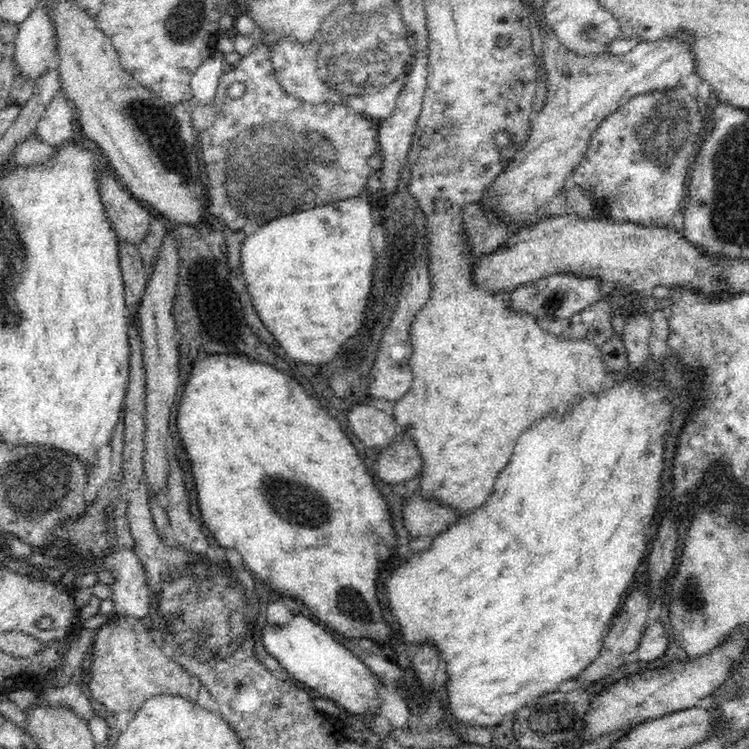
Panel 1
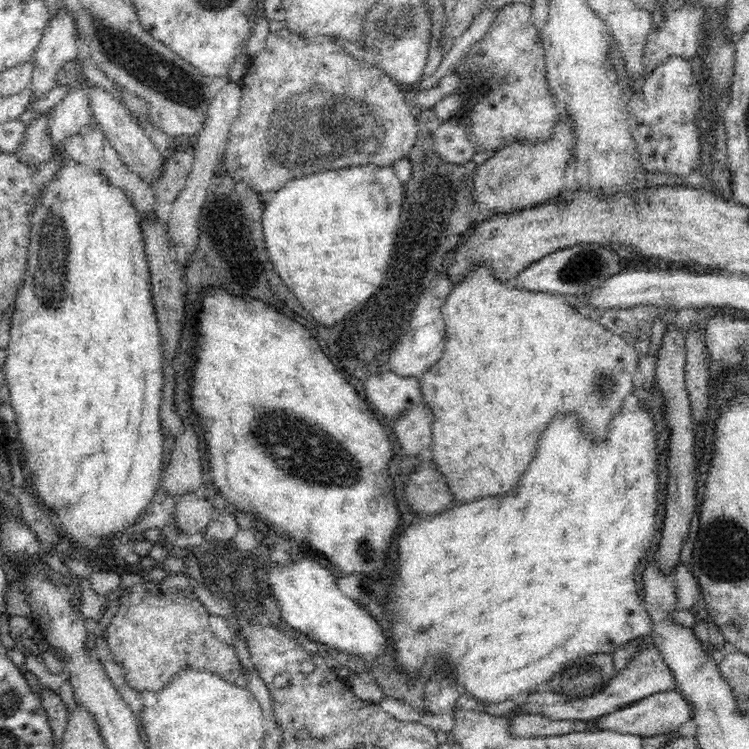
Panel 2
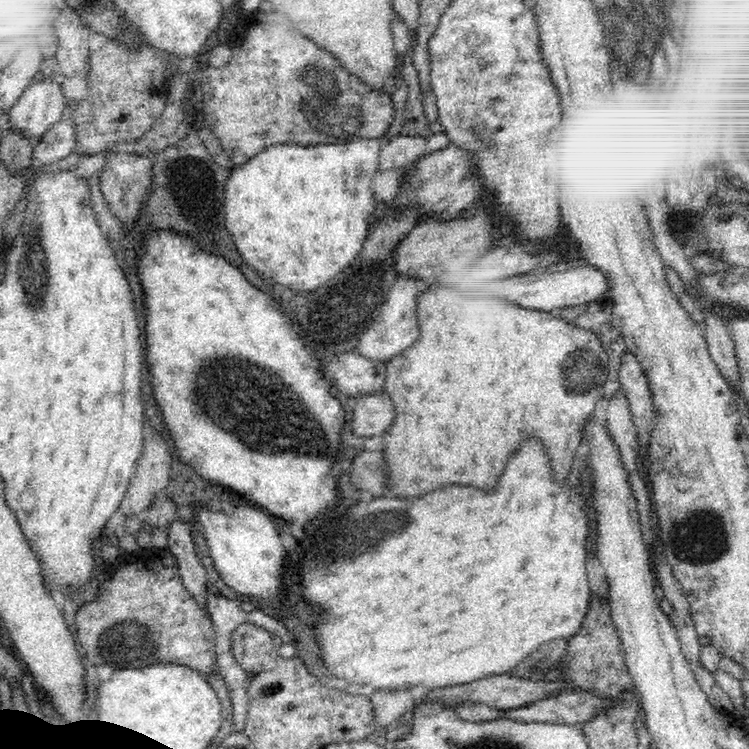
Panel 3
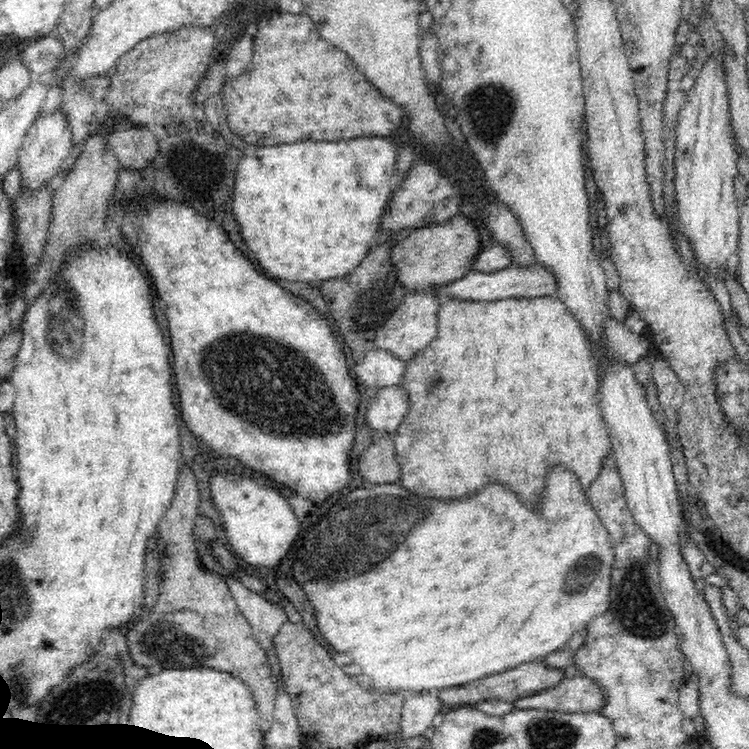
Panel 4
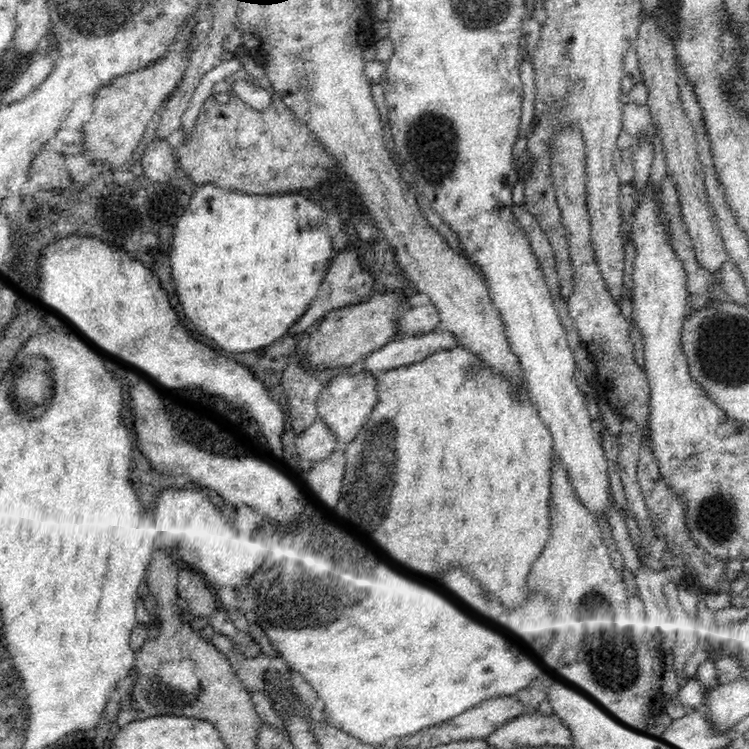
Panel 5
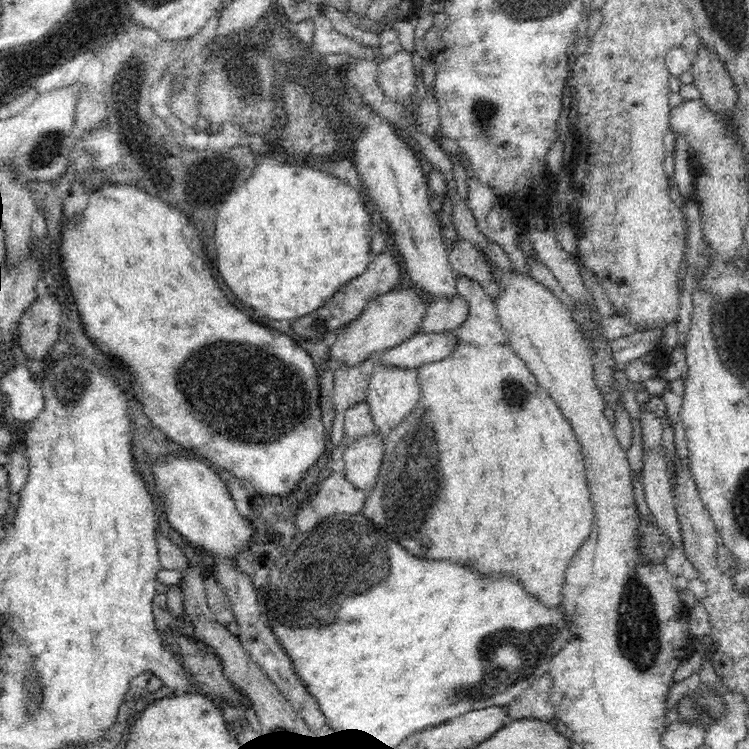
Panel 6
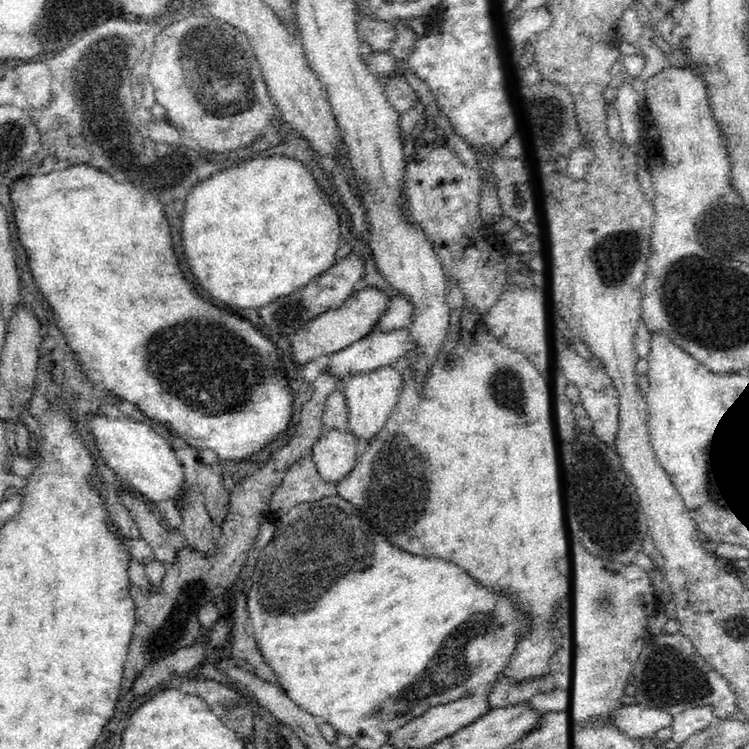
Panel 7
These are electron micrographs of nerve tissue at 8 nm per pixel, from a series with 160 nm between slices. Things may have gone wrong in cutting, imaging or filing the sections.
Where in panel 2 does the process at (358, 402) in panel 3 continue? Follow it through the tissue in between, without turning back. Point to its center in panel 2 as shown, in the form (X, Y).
(413, 429)

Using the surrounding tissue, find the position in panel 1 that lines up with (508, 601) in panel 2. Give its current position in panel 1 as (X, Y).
(477, 635)

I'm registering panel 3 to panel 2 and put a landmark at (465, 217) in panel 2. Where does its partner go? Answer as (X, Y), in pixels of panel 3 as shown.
(444, 199)

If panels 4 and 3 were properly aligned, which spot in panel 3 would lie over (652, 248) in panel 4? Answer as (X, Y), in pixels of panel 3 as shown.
(628, 269)

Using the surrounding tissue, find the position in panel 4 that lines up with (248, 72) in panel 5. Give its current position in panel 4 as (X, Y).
(304, 19)

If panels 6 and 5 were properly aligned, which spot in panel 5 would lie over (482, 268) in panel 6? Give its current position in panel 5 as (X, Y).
(432, 287)

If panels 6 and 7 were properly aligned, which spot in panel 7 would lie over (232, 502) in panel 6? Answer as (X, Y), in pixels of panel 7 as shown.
(217, 490)

